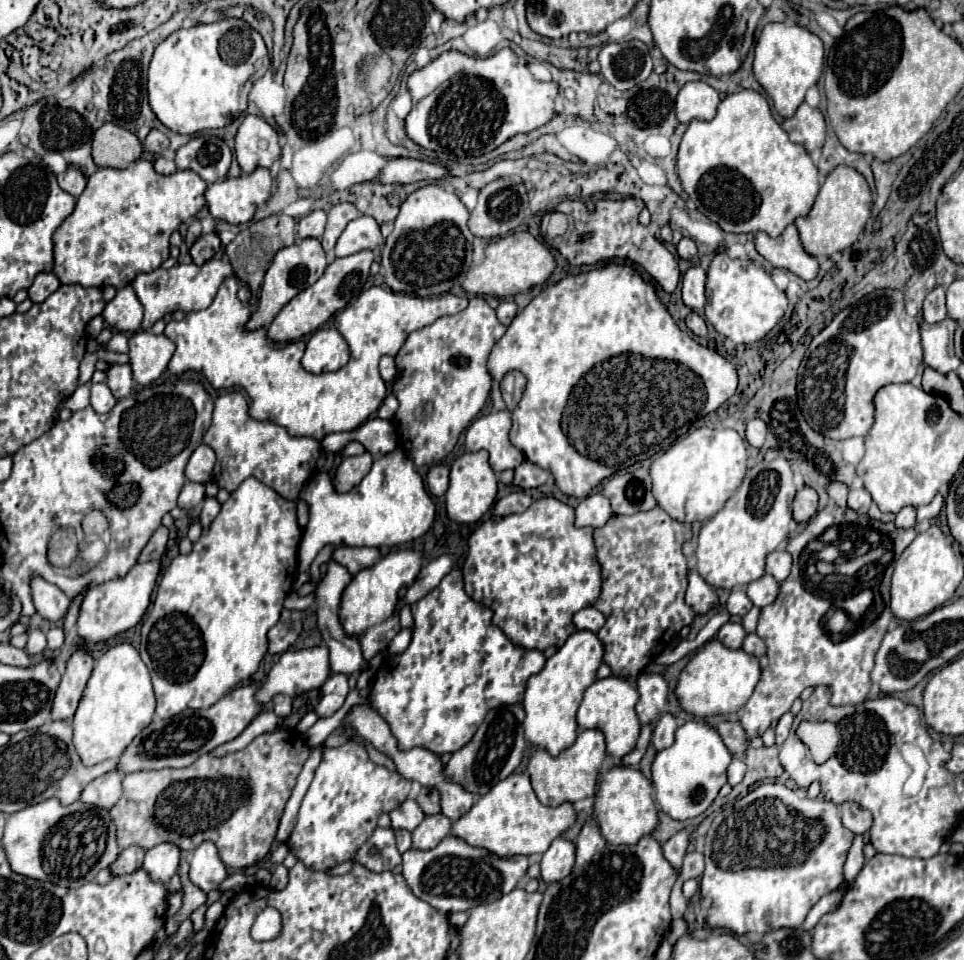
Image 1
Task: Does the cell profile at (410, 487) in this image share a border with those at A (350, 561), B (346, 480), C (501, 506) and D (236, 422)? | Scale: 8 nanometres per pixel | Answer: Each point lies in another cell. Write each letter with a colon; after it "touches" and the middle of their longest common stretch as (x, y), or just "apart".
A: touches (356, 546)
B: touches (354, 485)
C: apart
D: touches (306, 483)

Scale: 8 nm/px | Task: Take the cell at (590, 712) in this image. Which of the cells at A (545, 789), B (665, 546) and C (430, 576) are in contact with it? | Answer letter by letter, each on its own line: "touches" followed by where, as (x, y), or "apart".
A: touches (603, 737)
B: touches (621, 677)
C: apart

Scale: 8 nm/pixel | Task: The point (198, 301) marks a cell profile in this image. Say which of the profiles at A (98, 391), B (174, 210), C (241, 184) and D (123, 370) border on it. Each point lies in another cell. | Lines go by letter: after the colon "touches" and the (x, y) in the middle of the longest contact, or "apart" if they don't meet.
A: apart
B: touches (144, 271)
C: apart
D: apart

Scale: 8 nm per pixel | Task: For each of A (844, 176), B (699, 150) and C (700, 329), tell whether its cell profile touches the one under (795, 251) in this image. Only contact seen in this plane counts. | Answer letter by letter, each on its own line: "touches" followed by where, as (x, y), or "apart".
A: touches (801, 242)
B: touches (772, 235)
C: apart

